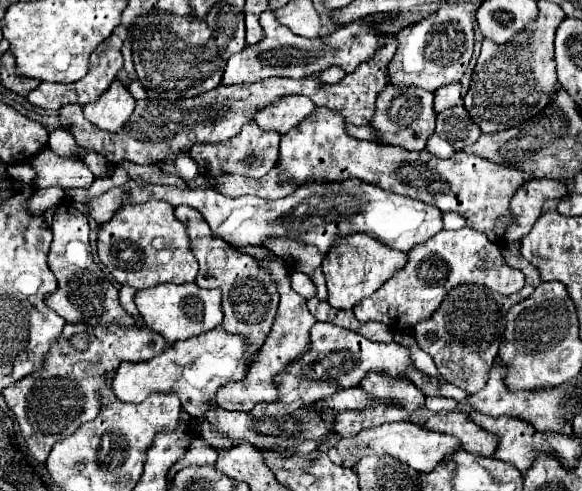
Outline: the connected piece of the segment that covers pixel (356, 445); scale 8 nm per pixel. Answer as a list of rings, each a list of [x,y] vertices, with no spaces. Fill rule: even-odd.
[[[397,421],[397,423],[383,423],[379,427],[365,429],[351,439],[337,441],[335,447],[329,449],[329,459],[341,467],[355,467],[357,461],[365,455],[389,455],[411,465],[419,473],[431,473],[445,457],[453,455],[459,449],[461,449],[461,441],[457,441],[457,437],[435,433],[409,421]]]

